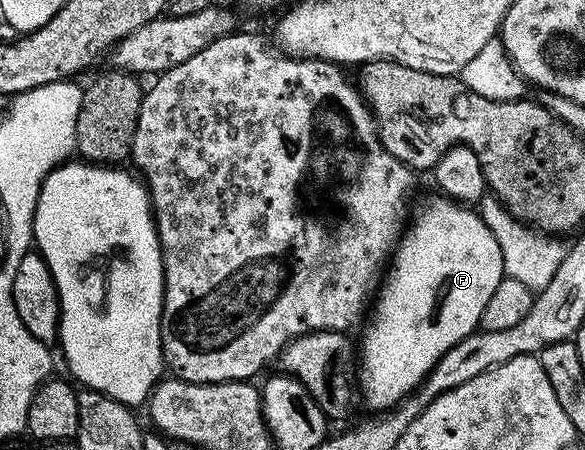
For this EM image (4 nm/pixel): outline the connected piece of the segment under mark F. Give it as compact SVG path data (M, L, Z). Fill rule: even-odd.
M445 196L437 197L419 212L414 223L413 220L409 223L408 229L393 247L392 265L385 271L380 293L372 302L374 322L365 323L356 382L361 390L361 401L363 398L372 409L378 410L374 412L393 410L421 386L448 348L479 329L488 299L504 277L500 245L480 214L461 202Z

